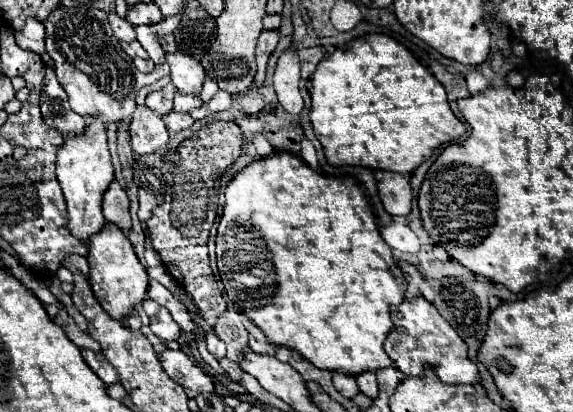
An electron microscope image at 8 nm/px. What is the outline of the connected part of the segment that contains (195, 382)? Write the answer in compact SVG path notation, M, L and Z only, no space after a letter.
M166 349L160 355L160 363L162 363L166 375L172 377L182 387L198 391L198 393L212 393L214 391L212 379L184 351Z

